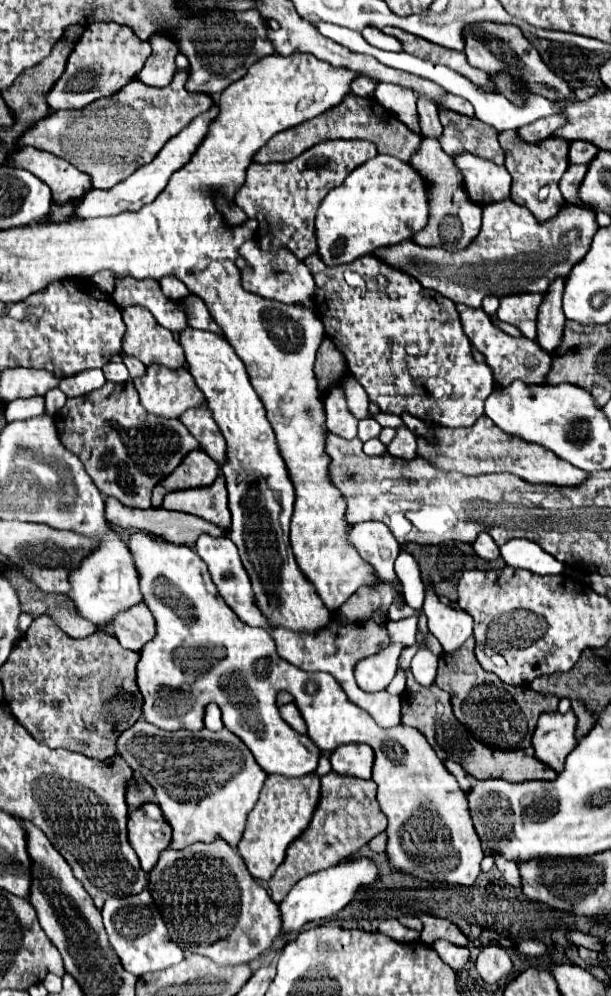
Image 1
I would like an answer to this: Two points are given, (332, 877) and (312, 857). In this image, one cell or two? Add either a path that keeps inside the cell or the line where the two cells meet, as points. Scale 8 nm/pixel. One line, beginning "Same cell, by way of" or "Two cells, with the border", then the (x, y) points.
Two cells, with the border (279, 905), (291, 891), (291, 888), (294, 888), (305, 876), (316, 874), (321, 870), (326, 870), (331, 868), (331, 866), (336, 866), (357, 856)

